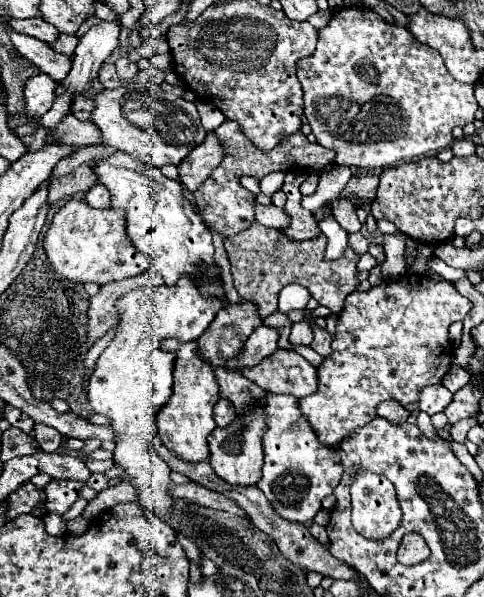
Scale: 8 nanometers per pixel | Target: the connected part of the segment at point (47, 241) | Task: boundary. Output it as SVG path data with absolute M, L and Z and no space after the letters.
M70 200L52 218L44 238L44 252L52 270L70 282L94 282L98 286L112 280L124 280L150 268L150 258L138 252L126 236L122 210L96 210L84 200Z

